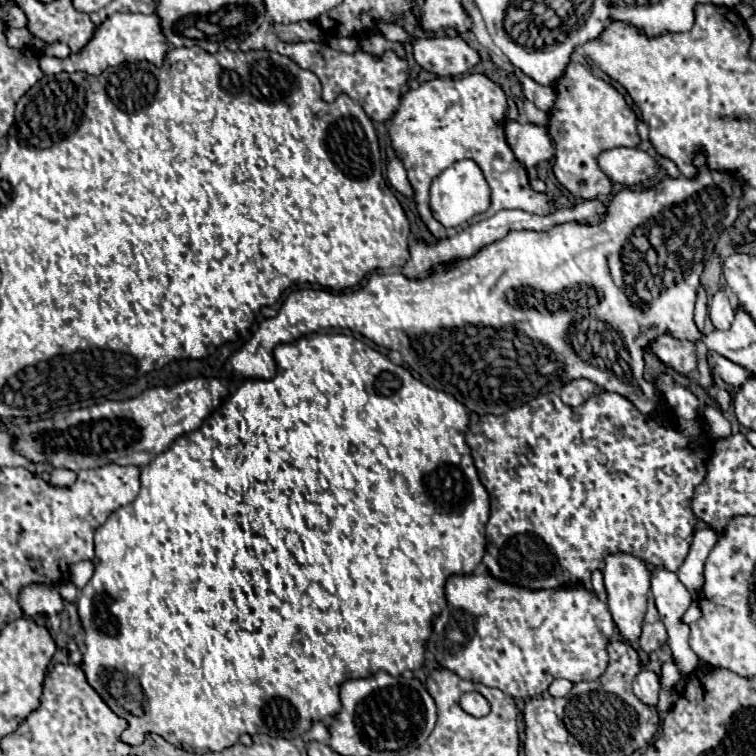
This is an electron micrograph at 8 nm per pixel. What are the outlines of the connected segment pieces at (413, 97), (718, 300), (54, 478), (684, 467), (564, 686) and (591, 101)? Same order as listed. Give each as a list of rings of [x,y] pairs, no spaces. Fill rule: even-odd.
[[[468,74],[462,78],[434,78],[402,94],[400,106],[390,118],[390,146],[394,148],[396,158],[404,164],[408,172],[408,180],[416,192],[414,200],[420,218],[434,238],[440,240],[446,236],[454,236],[460,228],[444,228],[438,220],[432,218],[428,202],[430,184],[442,170],[464,158],[474,160],[482,168],[484,178],[492,188],[490,208],[484,214],[478,214],[472,222],[486,220],[504,208],[516,208],[532,214],[550,212],[550,198],[530,188],[526,168],[516,160],[514,152],[510,150],[504,138],[504,122],[504,90],[484,74]]]
[[[722,290],[716,292],[712,302],[710,302],[710,318],[712,318],[712,324],[716,328],[720,328],[724,324],[722,318],[734,318],[734,308]]]
[[[54,468],[50,472],[50,484],[54,486],[70,486],[76,480],[76,472],[68,468]]]
[[[662,372],[656,376],[654,380],[656,392],[660,392],[660,412],[670,412],[676,418],[676,424],[668,424],[666,416],[664,418],[648,418],[644,416],[628,398],[614,394],[614,392],[598,392],[592,394],[582,406],[568,406],[560,400],[558,394],[550,392],[544,396],[538,396],[534,400],[530,400],[528,404],[520,406],[520,408],[512,408],[500,416],[494,414],[472,414],[470,416],[470,426],[466,432],[466,444],[472,450],[472,458],[474,464],[478,468],[480,474],[480,482],[484,484],[484,488],[490,494],[490,520],[486,524],[486,554],[482,556],[482,564],[488,568],[488,572],[506,584],[512,586],[520,586],[520,588],[528,588],[528,590],[556,590],[556,588],[564,588],[572,582],[572,576],[576,576],[576,584],[588,584],[590,576],[594,570],[604,570],[604,558],[610,554],[618,554],[618,552],[626,552],[632,554],[652,566],[660,566],[660,568],[668,568],[670,572],[678,572],[680,564],[684,562],[688,548],[692,544],[692,534],[696,530],[698,518],[692,512],[692,494],[694,488],[704,480],[706,476],[706,466],[708,460],[712,456],[712,442],[706,440],[700,448],[692,448],[692,440],[696,440],[696,436],[700,436],[700,408],[698,408],[698,398],[684,386],[680,386],[670,374]]]
[[[554,680],[548,686],[548,692],[552,696],[556,696],[556,698],[562,698],[562,696],[566,696],[570,692],[570,688],[572,688],[572,682],[568,682],[568,680]]]
[[[568,64],[566,72],[554,84],[556,100],[550,110],[548,134],[554,142],[554,176],[562,186],[566,186],[574,196],[592,200],[596,196],[606,196],[612,190],[612,182],[598,168],[598,154],[610,148],[628,146],[634,148],[640,144],[636,132],[638,118],[632,108],[626,104],[624,96],[602,78],[596,78],[582,64]]]

